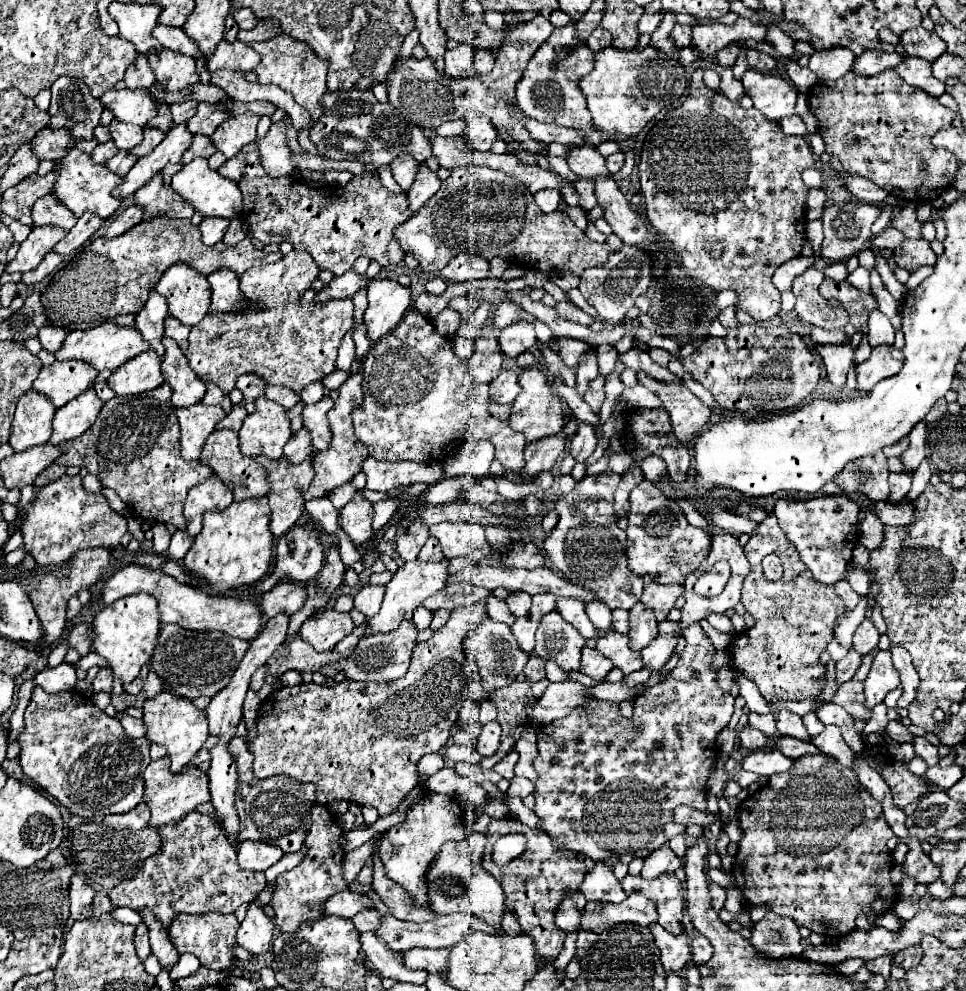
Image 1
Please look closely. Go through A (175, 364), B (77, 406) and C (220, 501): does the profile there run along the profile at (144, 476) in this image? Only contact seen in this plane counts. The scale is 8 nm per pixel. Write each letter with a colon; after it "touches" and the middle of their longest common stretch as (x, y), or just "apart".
A: touches (170, 394)
B: touches (85, 429)
C: touches (186, 496)

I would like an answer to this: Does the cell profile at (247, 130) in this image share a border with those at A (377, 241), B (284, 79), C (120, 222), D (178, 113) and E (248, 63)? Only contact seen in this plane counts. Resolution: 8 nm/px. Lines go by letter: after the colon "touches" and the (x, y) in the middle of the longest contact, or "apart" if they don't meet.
A: touches (240, 150)
B: apart
C: apart
D: apart
E: apart

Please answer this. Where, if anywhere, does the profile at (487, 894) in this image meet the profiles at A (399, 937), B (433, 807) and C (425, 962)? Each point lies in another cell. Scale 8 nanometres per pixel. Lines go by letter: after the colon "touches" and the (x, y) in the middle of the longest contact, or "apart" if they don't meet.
A: touches (468, 913)
B: touches (433, 860)
C: apart

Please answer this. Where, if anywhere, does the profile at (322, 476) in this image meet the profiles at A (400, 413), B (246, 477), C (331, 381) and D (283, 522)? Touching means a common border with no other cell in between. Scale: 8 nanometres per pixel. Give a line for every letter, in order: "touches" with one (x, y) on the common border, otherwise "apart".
A: touches (351, 417)
B: apart
C: touches (343, 381)
D: touches (309, 483)

